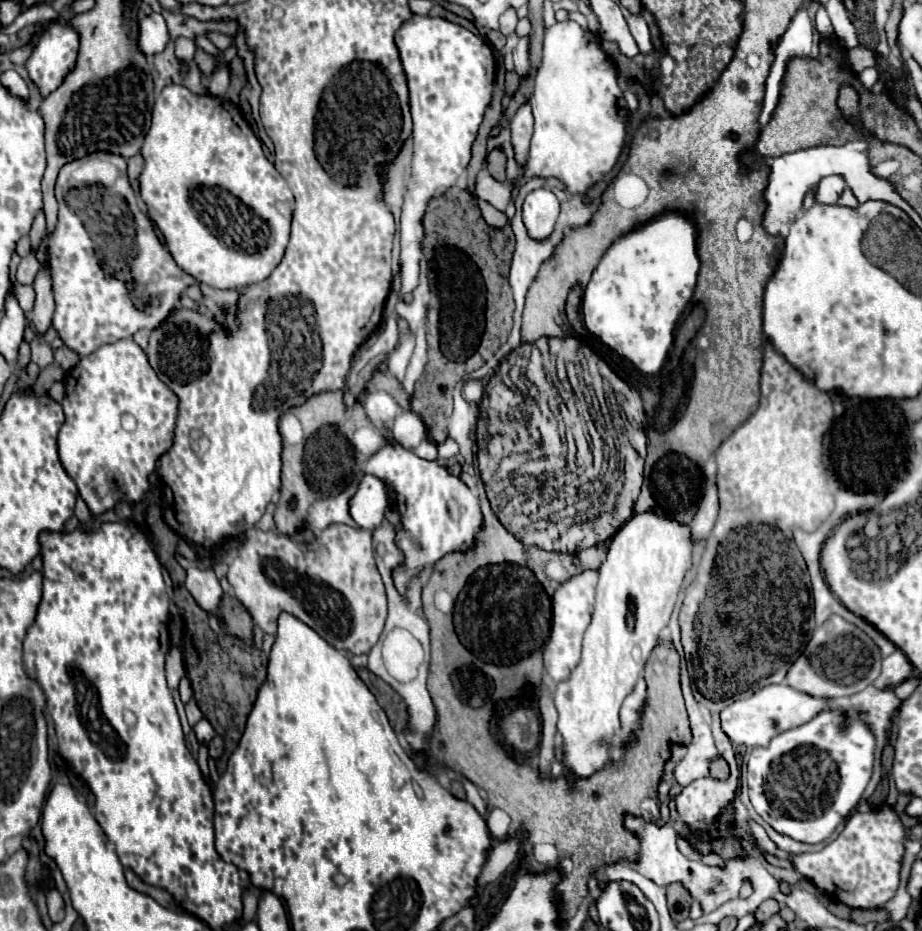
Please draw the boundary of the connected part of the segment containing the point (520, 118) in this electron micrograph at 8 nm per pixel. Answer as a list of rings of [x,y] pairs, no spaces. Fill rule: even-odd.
[[[525,102],[517,114],[511,120],[511,134],[513,134],[513,146],[515,146],[515,158],[519,164],[527,160],[529,142],[533,134],[533,116],[531,116],[531,104]]]

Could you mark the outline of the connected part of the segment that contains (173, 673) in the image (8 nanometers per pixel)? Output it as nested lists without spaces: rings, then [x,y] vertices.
[[[171,648],[167,654],[167,686],[175,690],[179,680],[185,676],[185,660],[181,648]]]

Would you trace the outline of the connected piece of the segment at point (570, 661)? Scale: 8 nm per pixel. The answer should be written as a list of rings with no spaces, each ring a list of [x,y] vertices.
[[[585,570],[579,576],[563,582],[553,596],[553,628],[551,638],[543,650],[543,662],[549,678],[557,684],[559,680],[567,680],[571,670],[581,660],[581,638],[587,630],[593,608],[595,608],[595,586],[597,586],[597,570]]]

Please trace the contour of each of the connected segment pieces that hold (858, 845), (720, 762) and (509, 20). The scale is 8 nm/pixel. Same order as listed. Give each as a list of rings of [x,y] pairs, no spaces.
[[[884,805],[878,810],[855,812],[843,832],[827,844],[821,852],[787,854],[793,868],[811,880],[817,888],[825,890],[833,900],[843,902],[851,908],[873,910],[881,908],[889,898],[893,898],[899,886],[899,870],[903,858],[903,824],[895,810]]]
[[[717,756],[717,758],[711,762],[711,766],[709,766],[709,776],[715,778],[715,780],[727,780],[727,776],[729,776],[729,766],[727,766],[727,762],[725,762],[723,756]]]
[[[507,8],[505,12],[503,12],[503,16],[501,16],[501,20],[499,20],[499,24],[501,24],[501,34],[503,36],[509,36],[509,34],[513,34],[515,32],[515,26],[517,26],[517,12],[515,12],[515,8]]]

